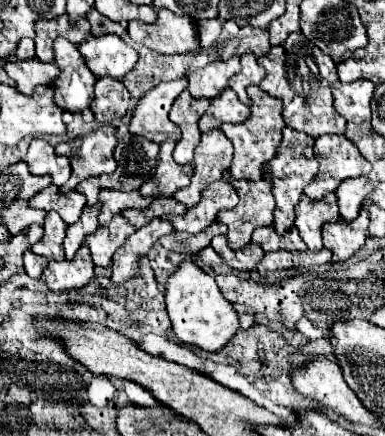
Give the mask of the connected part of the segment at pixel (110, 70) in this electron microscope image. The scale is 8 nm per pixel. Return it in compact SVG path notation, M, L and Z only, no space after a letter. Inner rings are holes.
M115 34L89 38L81 42L77 48L85 58L89 70L97 78L111 76L121 80L137 62L137 52Z

